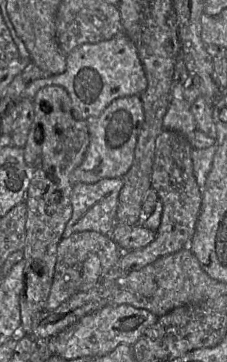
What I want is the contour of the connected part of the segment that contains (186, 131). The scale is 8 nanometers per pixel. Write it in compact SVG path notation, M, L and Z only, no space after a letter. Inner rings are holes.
M178 58L175 64L173 81L171 86L171 100L168 110L163 118L164 129L178 132L192 141L196 128L195 119L191 113L190 105L183 97L183 83L189 76L189 72L182 58Z

